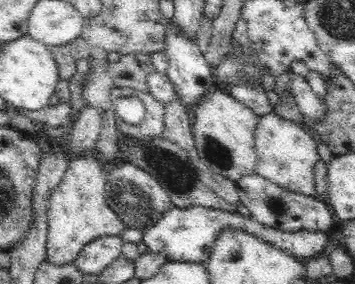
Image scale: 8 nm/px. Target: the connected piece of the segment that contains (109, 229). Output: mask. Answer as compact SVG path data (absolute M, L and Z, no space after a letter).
M85 156L85 158L77 158L69 162L65 174L62 176L61 182L54 189L49 200L49 208L47 211L48 218L48 233L45 243L45 258L49 264L55 266L65 266L65 264L74 264L77 256L84 246L93 242L96 238L102 236L120 236L126 226L121 222L121 219L108 207L105 201L105 179L104 172L110 167L105 166L103 162L99 164L97 158L93 156Z

